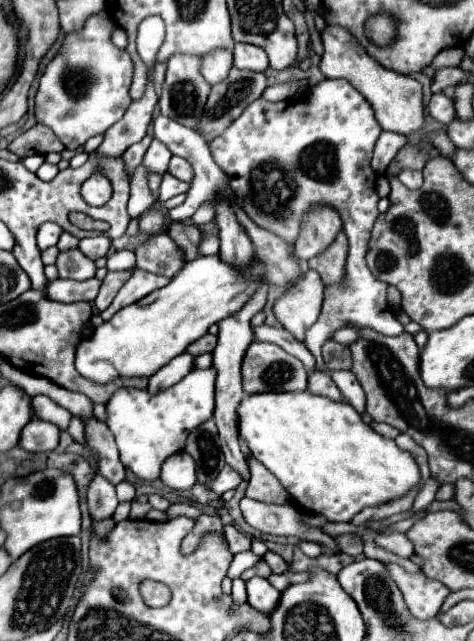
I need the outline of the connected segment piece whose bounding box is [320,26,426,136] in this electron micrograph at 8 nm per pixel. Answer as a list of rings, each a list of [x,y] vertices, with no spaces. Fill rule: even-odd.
[[[326,26],[322,32],[324,42],[324,54],[320,60],[320,72],[326,78],[344,78],[354,88],[360,90],[360,94],[372,104],[374,114],[382,130],[396,132],[396,134],[414,134],[424,130],[426,126],[426,114],[424,114],[424,102],[422,102],[422,86],[418,80],[410,76],[400,76],[398,72],[386,70],[376,60],[372,60],[356,40],[352,40],[350,32],[344,32],[344,28],[330,28]]]

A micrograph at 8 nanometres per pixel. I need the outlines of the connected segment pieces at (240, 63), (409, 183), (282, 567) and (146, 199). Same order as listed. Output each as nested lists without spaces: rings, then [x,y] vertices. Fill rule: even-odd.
[[[236,44],[234,46],[234,66],[242,70],[264,72],[268,68],[268,54],[264,48],[254,44]]]
[[[402,170],[400,174],[398,174],[398,178],[400,178],[400,182],[406,186],[406,188],[410,188],[410,190],[416,190],[416,188],[420,188],[420,184],[422,184],[422,172],[418,172],[418,170]]]
[[[270,550],[264,554],[264,560],[268,562],[268,566],[272,568],[274,574],[282,574],[282,572],[288,570],[288,564],[284,562],[284,558],[278,556],[278,554],[274,554],[274,552],[270,552]]]
[[[144,164],[136,166],[136,170],[134,170],[134,174],[132,174],[130,200],[128,200],[128,214],[130,214],[132,218],[138,218],[144,210],[148,210],[148,208],[156,202],[152,190],[150,190],[150,186],[148,186],[148,176],[150,176],[150,174],[152,174],[152,172],[150,172]]]

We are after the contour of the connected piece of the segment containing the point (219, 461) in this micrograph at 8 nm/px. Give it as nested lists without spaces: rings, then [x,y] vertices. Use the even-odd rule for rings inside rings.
[[[206,420],[194,428],[186,440],[184,450],[196,462],[196,476],[200,484],[212,480],[212,476],[224,468],[224,454],[218,444],[218,430],[214,420]]]

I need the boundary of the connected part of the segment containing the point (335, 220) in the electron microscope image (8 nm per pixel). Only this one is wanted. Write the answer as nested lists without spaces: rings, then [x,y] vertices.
[[[314,208],[302,222],[300,236],[294,246],[294,256],[302,262],[322,254],[342,230],[340,216],[332,208]]]

